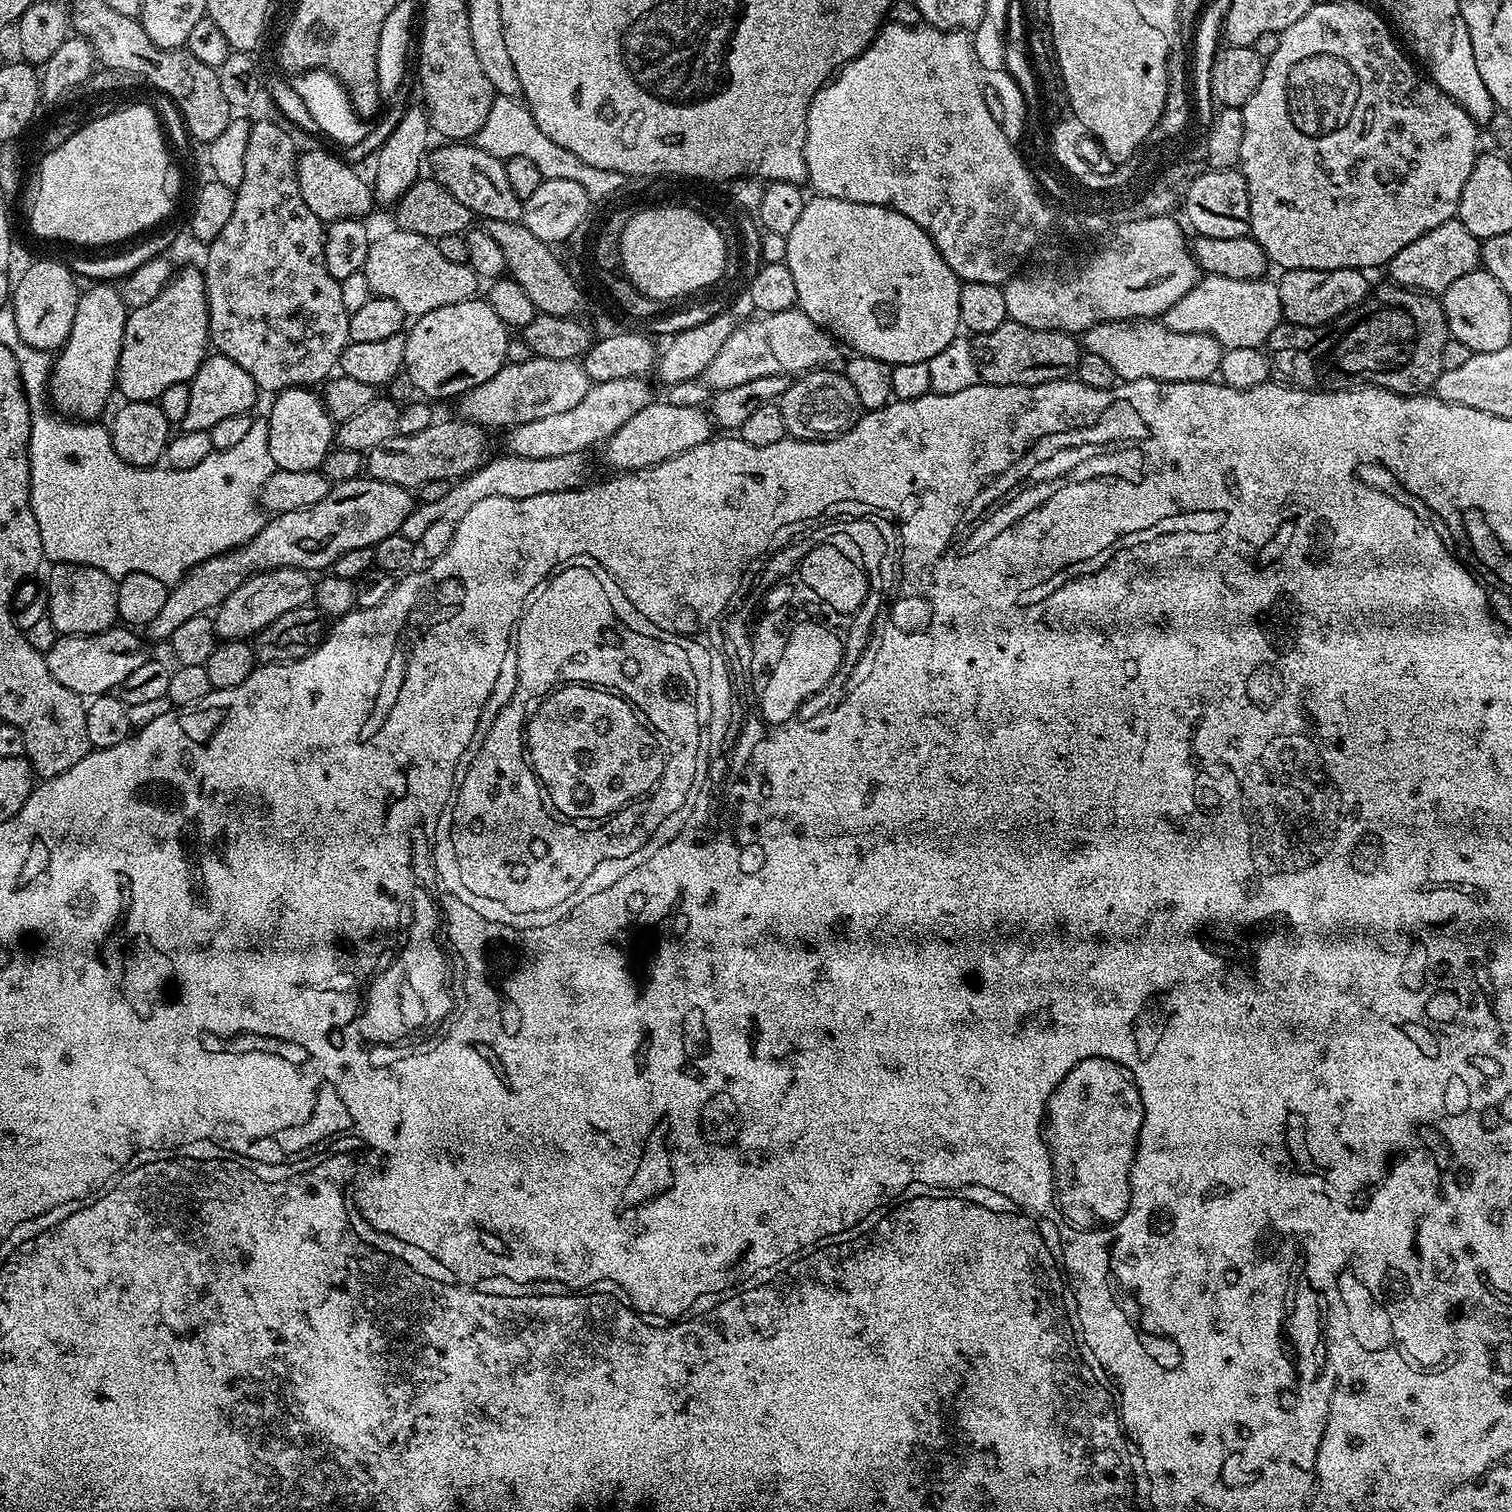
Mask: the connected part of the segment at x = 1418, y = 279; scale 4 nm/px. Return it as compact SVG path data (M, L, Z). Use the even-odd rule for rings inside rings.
M1459 219L1447 220L1442 222L1442 226L1434 226L1434 230L1426 230L1422 238L1414 238L1410 246L1402 246L1402 250L1398 250L1386 265L1387 279L1402 288L1425 294L1443 294L1454 278L1477 271L1480 246L1481 241L1469 234Z

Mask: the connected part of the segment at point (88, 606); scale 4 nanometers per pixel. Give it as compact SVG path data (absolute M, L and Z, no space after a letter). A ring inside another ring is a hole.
M85 564L51 565L48 572L47 616L61 636L93 636L113 627L118 620L117 581L102 570Z

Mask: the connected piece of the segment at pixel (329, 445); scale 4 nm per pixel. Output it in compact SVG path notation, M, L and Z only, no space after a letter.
M311 387L286 388L275 393L272 409L266 413L268 433L270 434L270 458L274 458L279 470L317 470L329 451L334 448L334 421L324 409L323 399L316 396Z

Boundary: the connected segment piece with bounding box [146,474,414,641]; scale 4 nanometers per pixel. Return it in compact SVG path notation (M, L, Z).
M361 474L353 480L333 483L322 502L314 502L314 506L306 506L306 510L277 512L264 523L262 530L250 542L192 567L175 586L169 587L166 606L162 606L162 611L155 616L154 622L146 625L146 632L156 640L167 641L174 630L178 630L178 626L183 626L190 618L198 618L219 608L230 593L238 590L242 582L258 572L269 572L275 568L302 568L309 574L316 574L321 570L331 569L333 562L350 550L374 549L384 538L399 533L406 514L410 514L413 506L414 496L409 489L394 486L390 482L378 482L367 474Z

